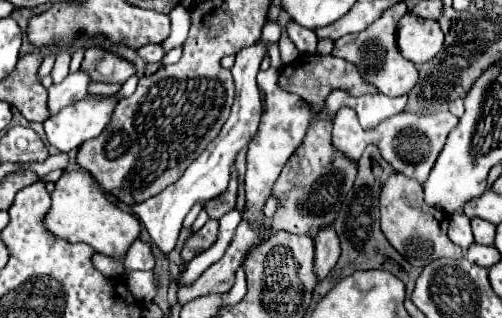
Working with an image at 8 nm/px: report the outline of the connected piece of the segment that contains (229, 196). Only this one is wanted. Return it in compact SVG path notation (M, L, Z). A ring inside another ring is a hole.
M234 172L232 180L230 180L230 188L222 196L206 202L204 208L206 208L206 212L208 212L210 218L220 220L224 214L228 214L230 210L234 210L234 206L236 206L236 186L238 186L238 180L236 180L236 172Z

